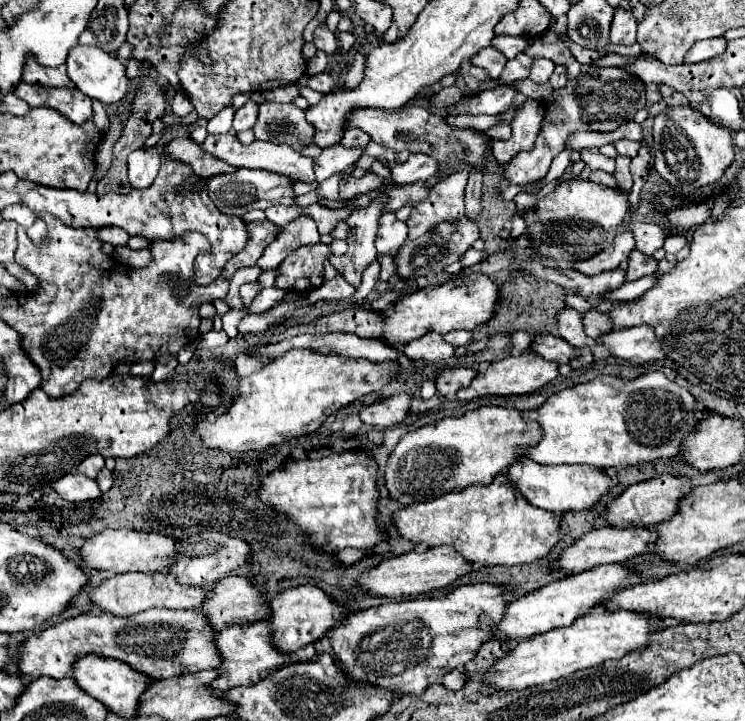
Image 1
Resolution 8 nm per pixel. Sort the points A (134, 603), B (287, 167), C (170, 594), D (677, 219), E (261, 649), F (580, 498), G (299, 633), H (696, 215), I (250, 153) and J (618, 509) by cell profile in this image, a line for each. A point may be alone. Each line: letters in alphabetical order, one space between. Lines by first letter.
A C
B I
D H
E
F
G
J

